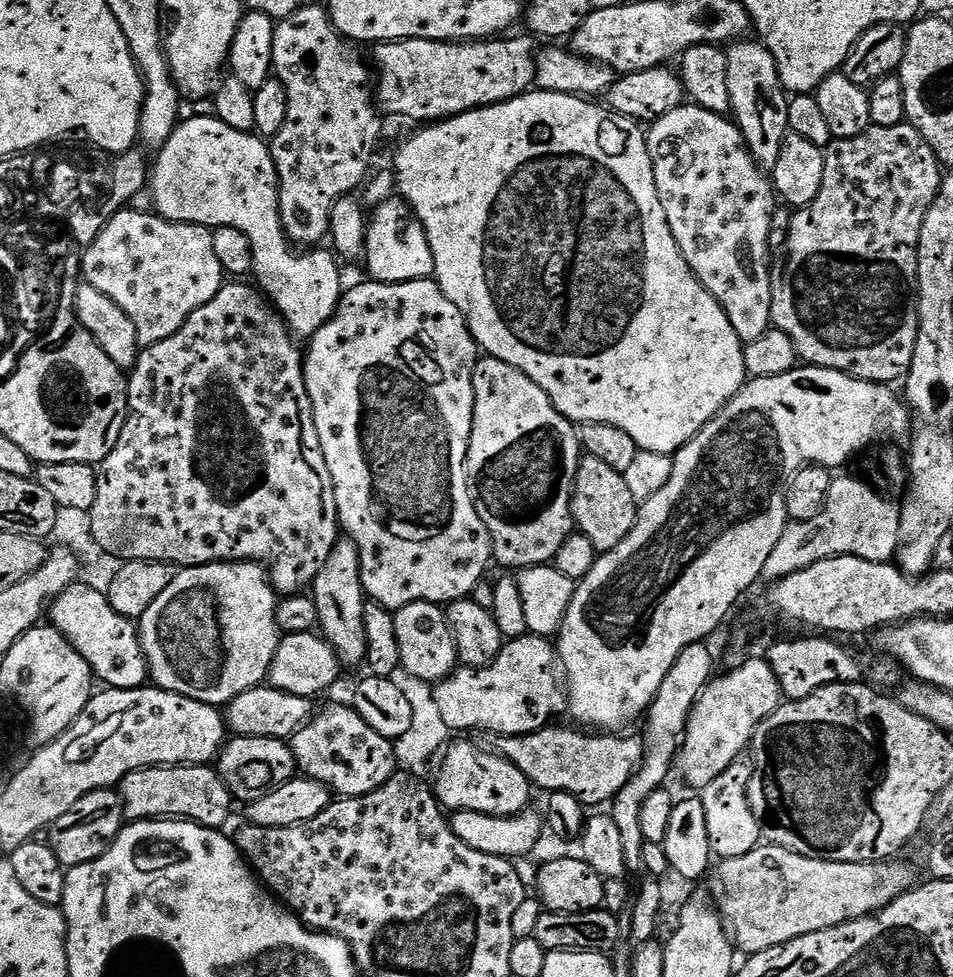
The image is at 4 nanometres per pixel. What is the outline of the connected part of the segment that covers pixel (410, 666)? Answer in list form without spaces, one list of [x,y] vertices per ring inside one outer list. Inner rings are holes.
[[[423,600],[395,609],[394,630],[398,634],[400,667],[414,679],[439,682],[456,671],[458,661],[454,638],[450,634],[448,617],[441,605]]]

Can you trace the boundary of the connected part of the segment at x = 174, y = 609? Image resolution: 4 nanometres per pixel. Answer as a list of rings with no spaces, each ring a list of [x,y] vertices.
[[[217,562],[215,564],[200,564],[197,568],[180,568],[177,571],[174,582],[150,602],[150,610],[142,614],[138,621],[138,631],[140,633],[140,645],[144,651],[144,657],[148,663],[148,675],[151,683],[162,690],[170,690],[174,694],[182,694],[186,698],[194,698],[203,704],[214,704],[226,706],[238,694],[246,694],[246,690],[259,688],[268,679],[268,671],[274,662],[274,654],[278,650],[282,633],[276,624],[276,605],[278,603],[278,593],[270,583],[269,573],[265,565],[260,562]]]

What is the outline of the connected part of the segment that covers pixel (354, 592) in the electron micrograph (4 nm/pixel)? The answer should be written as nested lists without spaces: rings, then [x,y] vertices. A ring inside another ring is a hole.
[[[337,539],[336,545],[330,550],[330,558],[326,558],[326,566],[318,570],[310,585],[310,595],[314,606],[318,606],[319,635],[328,641],[345,669],[356,668],[359,664],[361,667],[366,661],[366,597],[360,581],[360,555],[352,540]]]

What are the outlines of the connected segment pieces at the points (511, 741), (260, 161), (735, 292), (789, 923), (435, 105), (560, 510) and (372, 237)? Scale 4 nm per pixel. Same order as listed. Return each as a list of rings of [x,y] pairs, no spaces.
[[[549,726],[525,736],[498,736],[494,740],[495,751],[518,766],[537,789],[545,788],[545,793],[565,792],[585,806],[607,805],[630,782],[644,760],[644,741],[639,735],[597,734],[576,726],[556,727]]]
[[[212,114],[192,116],[189,120],[184,118],[177,123],[168,141],[158,149],[155,156],[156,165],[153,163],[150,168],[150,192],[152,188],[155,211],[166,220],[183,224],[204,224],[213,230],[233,228],[244,235],[252,248],[251,275],[256,276],[255,283],[259,291],[279,312],[288,325],[289,333],[310,338],[335,314],[342,295],[341,265],[331,251],[297,250],[290,243],[280,221],[280,183],[274,158],[269,145],[259,135],[234,130]]]
[[[685,102],[679,108],[670,110],[670,114],[662,114],[662,118],[651,121],[646,135],[658,198],[662,202],[662,210],[666,210],[666,222],[670,222],[678,250],[704,289],[724,307],[726,318],[730,318],[730,326],[738,330],[738,338],[745,342],[762,338],[772,324],[768,235],[774,207],[774,188],[769,177],[756,165],[756,159],[748,152],[744,136],[735,123],[728,116],[715,116],[697,104]]]
[[[761,842],[754,850],[750,850],[750,854],[742,854],[742,858],[720,860],[715,865],[710,880],[713,880],[712,894],[716,897],[714,904],[720,913],[720,919],[724,921],[735,947],[739,951],[741,948],[745,957],[750,957],[774,946],[789,944],[802,934],[814,934],[818,930],[833,928],[882,911],[902,893],[910,891],[918,880],[910,865],[896,863],[826,862],[794,854],[794,850],[786,850],[782,846]]]
[[[531,35],[516,36],[513,40],[508,38],[493,38],[491,40],[470,40],[467,42],[457,42],[455,40],[389,40],[383,44],[375,45],[376,68],[374,64],[374,100],[381,113],[389,112],[392,116],[405,116],[408,120],[424,120],[420,122],[439,122],[449,120],[452,116],[457,116],[463,112],[472,112],[476,108],[489,108],[491,104],[501,104],[507,100],[513,100],[524,95],[537,83],[536,78],[536,57],[538,55],[537,41]]]
[[[485,355],[483,358],[477,359],[476,369],[474,370],[474,422],[472,423],[472,433],[468,443],[468,457],[464,463],[464,469],[466,470],[466,482],[470,490],[470,498],[474,502],[474,510],[478,510],[478,518],[482,518],[482,522],[490,534],[492,558],[497,565],[499,563],[505,564],[508,567],[505,569],[519,570],[522,568],[533,568],[539,564],[551,565],[555,561],[562,542],[566,542],[566,538],[573,535],[574,532],[572,487],[576,481],[576,471],[581,459],[582,449],[577,429],[571,420],[567,420],[552,405],[546,390],[542,390],[542,386],[538,386],[529,376],[522,374],[522,370],[518,370],[498,358]]]
[[[393,198],[382,202],[371,209],[368,223],[368,233],[364,243],[363,263],[368,263],[368,272],[373,281],[382,284],[401,284],[411,280],[426,280],[434,273],[434,254],[430,250],[430,242],[426,238],[426,230],[419,218],[412,213],[412,207],[403,199]]]

